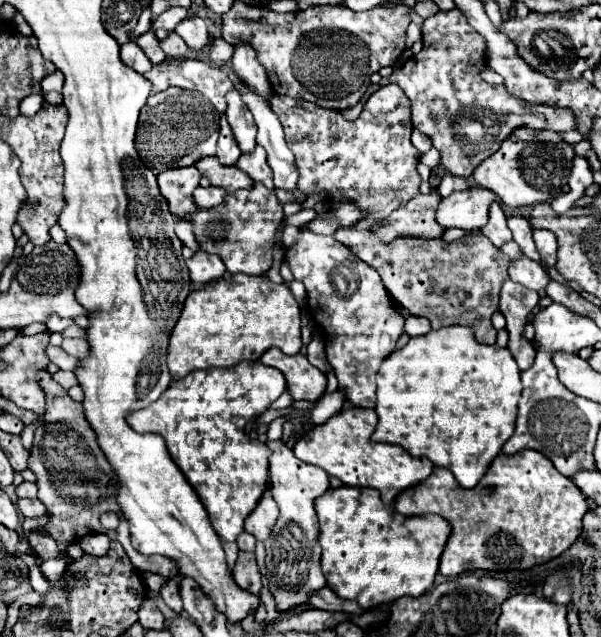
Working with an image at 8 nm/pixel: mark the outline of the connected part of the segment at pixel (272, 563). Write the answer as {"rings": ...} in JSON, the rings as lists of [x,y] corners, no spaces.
{"rings":[[[267,441],[273,455],[269,459],[269,479],[273,483],[271,493],[279,505],[279,519],[265,541],[265,565],[269,591],[275,597],[277,609],[289,611],[307,605],[309,595],[323,589],[325,577],[321,571],[321,545],[319,545],[319,525],[313,501],[329,489],[329,475],[315,465],[299,461],[283,441]]]}

